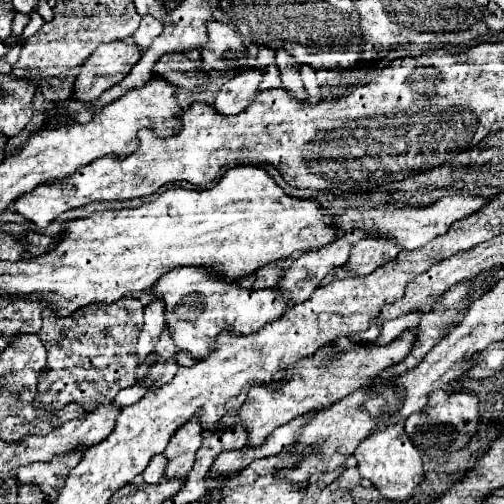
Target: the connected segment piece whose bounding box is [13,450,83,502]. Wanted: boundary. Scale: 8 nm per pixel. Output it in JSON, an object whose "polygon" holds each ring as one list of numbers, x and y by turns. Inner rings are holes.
{"polygon":[[73,450,71,454,63,454,57,458,51,458,49,462,37,462,31,466,15,468,13,476,19,480,19,484,35,484,45,494,47,502,57,498,57,490,65,484,65,478,69,474,69,468,73,468,73,462,79,462,83,452]]}

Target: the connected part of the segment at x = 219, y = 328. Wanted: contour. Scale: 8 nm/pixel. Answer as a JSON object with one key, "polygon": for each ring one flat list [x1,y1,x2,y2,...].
{"polygon":[[179,268,169,270,153,284,151,294,165,302,165,322,179,350,189,352,191,358,199,360,207,356,211,342,221,334,229,332,233,336,253,334,267,322,281,318,287,302,279,298,279,290,243,290,235,282,219,282,219,278,207,278,203,270]]}

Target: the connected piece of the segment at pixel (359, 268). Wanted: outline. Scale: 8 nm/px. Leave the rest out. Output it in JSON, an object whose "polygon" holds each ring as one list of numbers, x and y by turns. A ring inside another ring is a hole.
{"polygon":[[363,238,351,248,345,266,359,276,367,276,379,266,391,262,399,252,401,248,397,242,391,242,389,238]]}

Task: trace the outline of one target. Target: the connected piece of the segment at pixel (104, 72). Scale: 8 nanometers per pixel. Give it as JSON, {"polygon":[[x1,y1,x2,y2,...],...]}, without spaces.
{"polygon":[[131,38,97,46,95,54,79,68,73,84,73,98,79,102,97,100,107,88,121,82,139,62,141,54]]}

